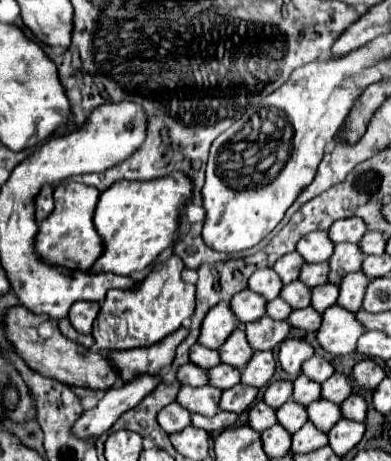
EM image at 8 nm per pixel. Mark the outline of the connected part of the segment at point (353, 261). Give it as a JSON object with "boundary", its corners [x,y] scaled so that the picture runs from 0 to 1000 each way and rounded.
{"boundary":[[[859,529],[854,547],[849,547],[844,564],[839,564],[839,577],[844,577],[839,612],[870,616],[880,594],[921,586],[926,564],[931,564],[931,555],[926,555],[916,529]]]}

